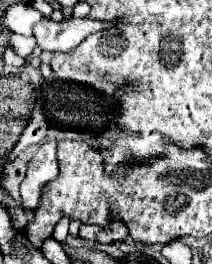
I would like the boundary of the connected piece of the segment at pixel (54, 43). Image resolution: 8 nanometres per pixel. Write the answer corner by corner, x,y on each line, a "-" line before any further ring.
44,18
34,26
34,38
42,50
48,52
70,52
74,50
88,34
108,28
110,24
102,24
96,20
84,20
84,18
70,18
64,22
52,22
50,18

